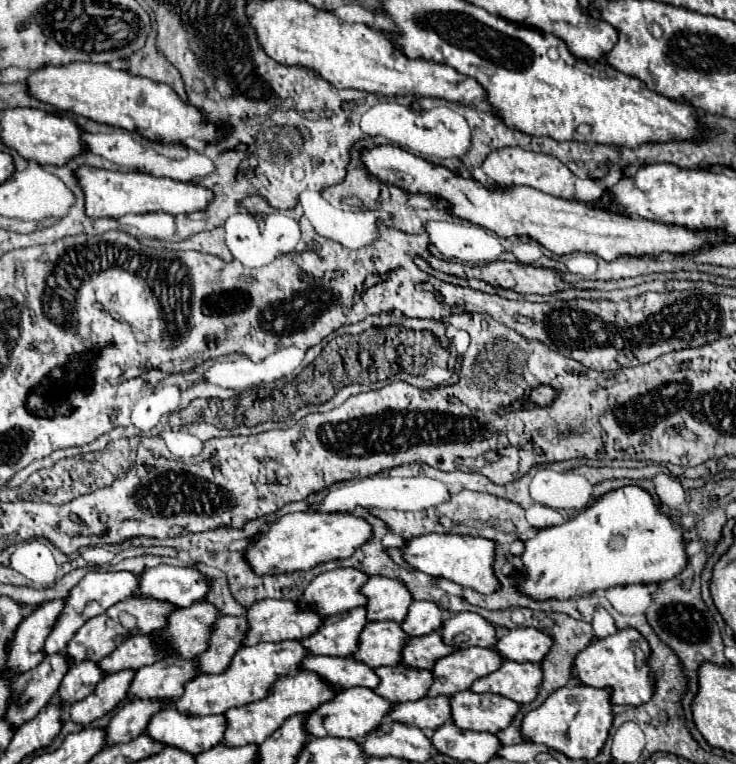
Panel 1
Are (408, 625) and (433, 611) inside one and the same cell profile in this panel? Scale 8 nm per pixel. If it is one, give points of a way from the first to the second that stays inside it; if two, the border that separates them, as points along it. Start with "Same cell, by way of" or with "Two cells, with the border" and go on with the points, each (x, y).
Same cell, by way of (414, 620)

